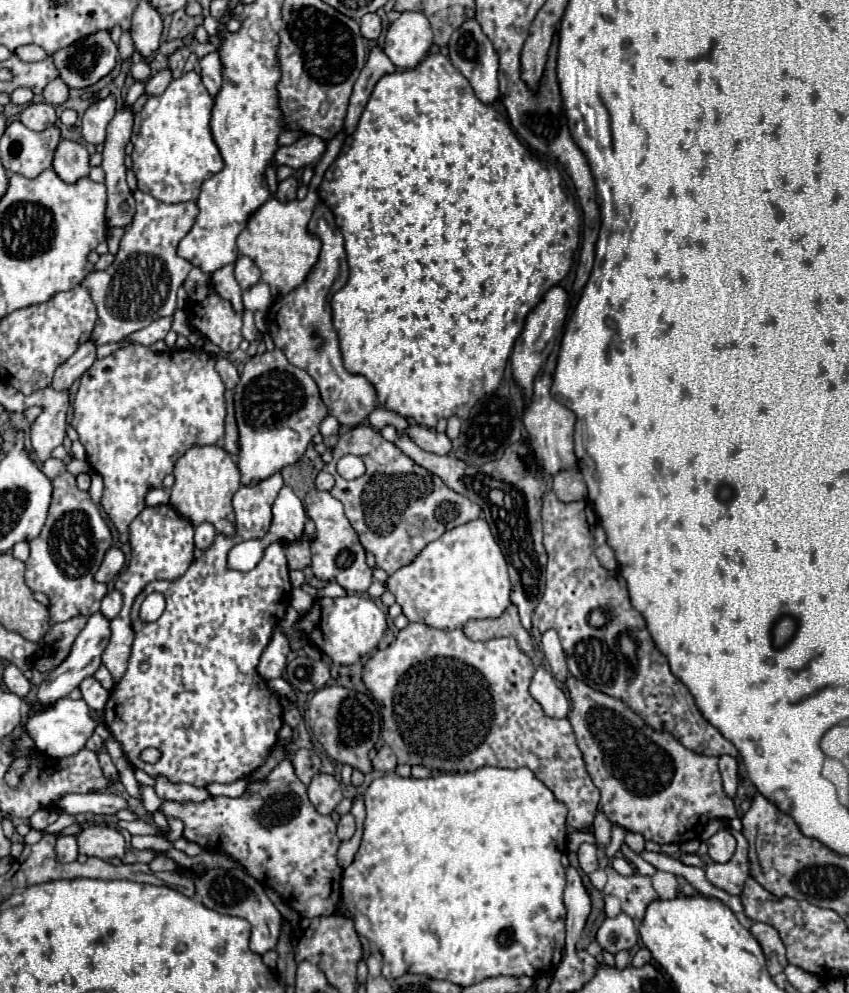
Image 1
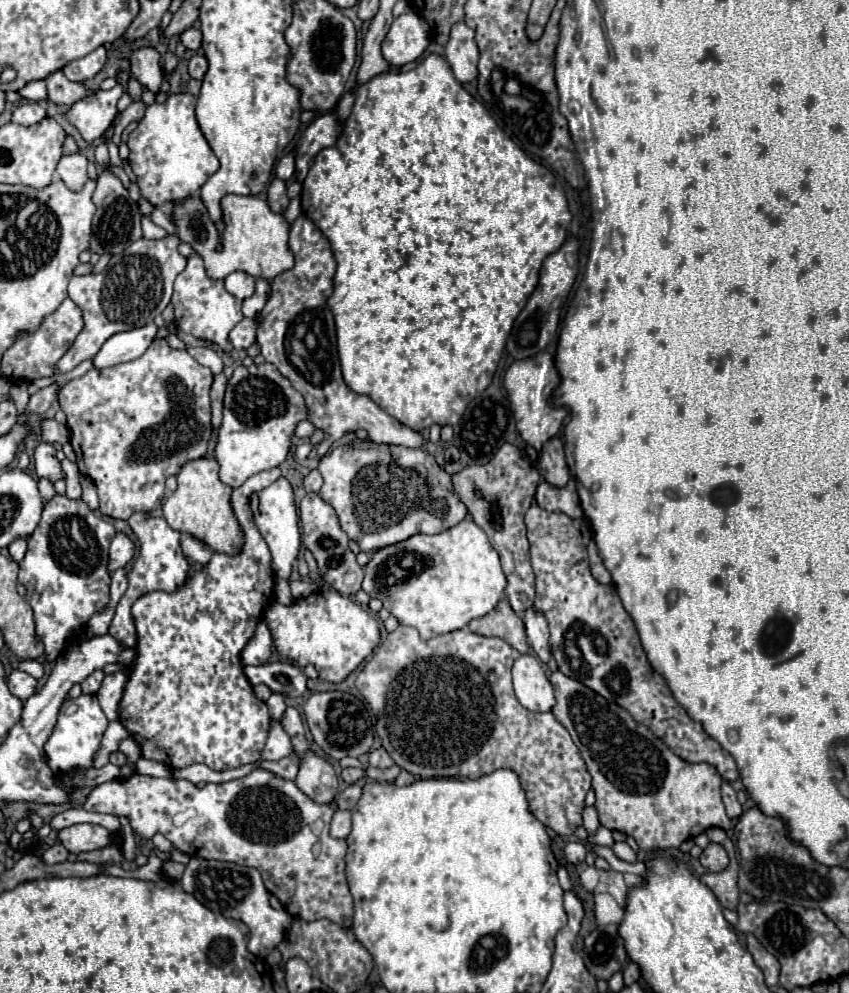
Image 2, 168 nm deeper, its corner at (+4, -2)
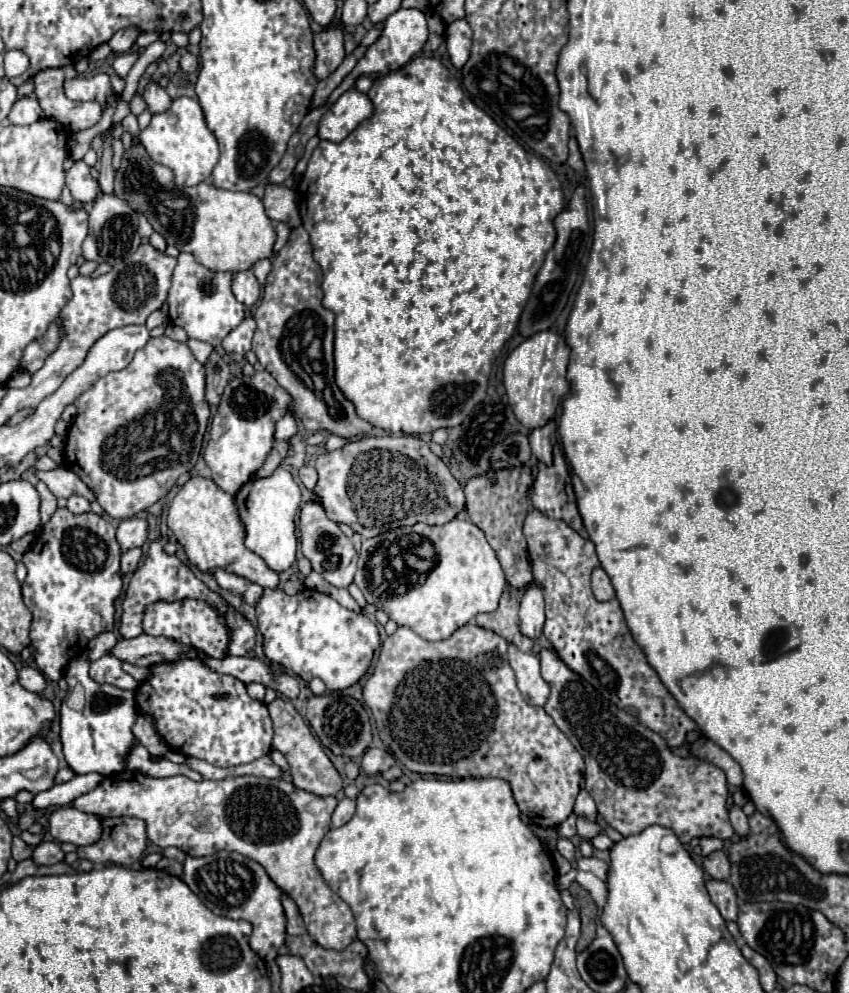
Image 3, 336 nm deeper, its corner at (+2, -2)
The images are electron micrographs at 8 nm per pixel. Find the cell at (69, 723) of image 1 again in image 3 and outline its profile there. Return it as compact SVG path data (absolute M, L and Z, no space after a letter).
M85 654L69 662L65 680L69 682L69 688L75 688L77 684L85 688L85 708L81 712L71 710L69 706L61 706L61 742L67 764L75 774L99 772L103 776L109 776L123 772L127 756L137 744L133 734L133 724L137 720L135 692L121 690L111 684L93 682L93 678L89 678L89 658Z

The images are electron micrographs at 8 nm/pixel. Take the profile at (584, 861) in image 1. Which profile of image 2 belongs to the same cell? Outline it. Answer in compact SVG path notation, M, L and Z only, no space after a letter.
M569 842L569 844L565 846L565 858L567 858L571 864L575 864L575 866L579 866L581 862L585 862L585 854L587 854L587 848L585 848L585 844L581 844L581 842Z

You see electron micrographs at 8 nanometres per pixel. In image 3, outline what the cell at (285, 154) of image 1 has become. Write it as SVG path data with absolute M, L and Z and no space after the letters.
M347 90L321 118L319 138L341 142L349 132L353 132L365 118L373 114L373 104L369 96L359 90Z

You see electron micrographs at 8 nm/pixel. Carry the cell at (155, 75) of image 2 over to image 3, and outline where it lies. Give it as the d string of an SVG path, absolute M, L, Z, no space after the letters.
M149 84L147 90L143 92L143 98L145 98L147 110L149 110L151 114L161 114L161 112L169 110L169 106L171 106L169 94L167 94L159 84Z

